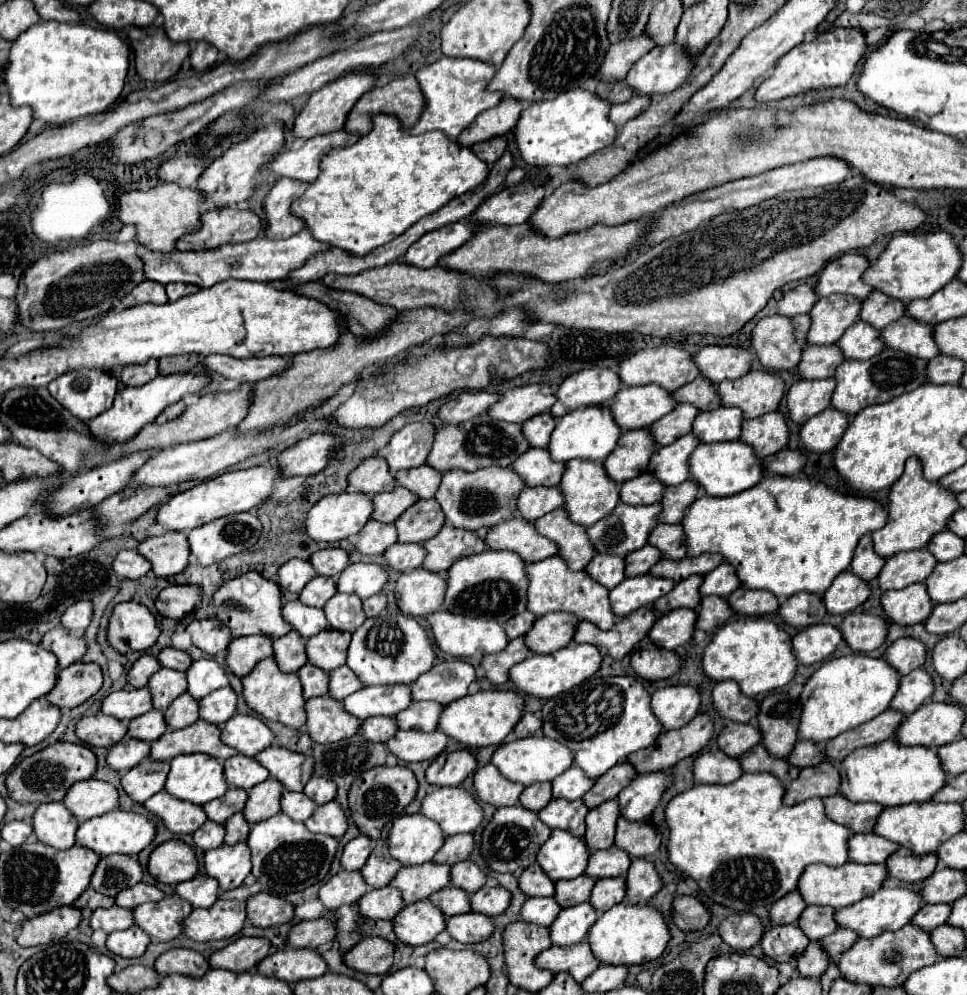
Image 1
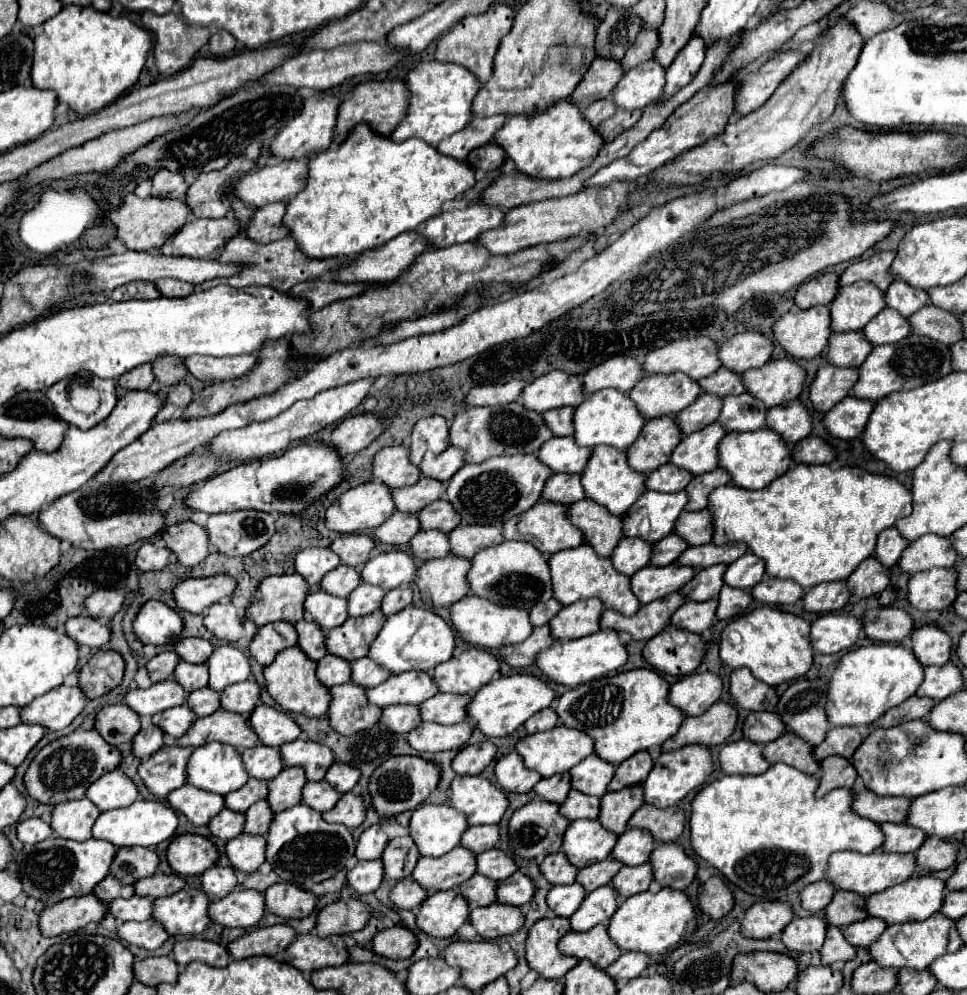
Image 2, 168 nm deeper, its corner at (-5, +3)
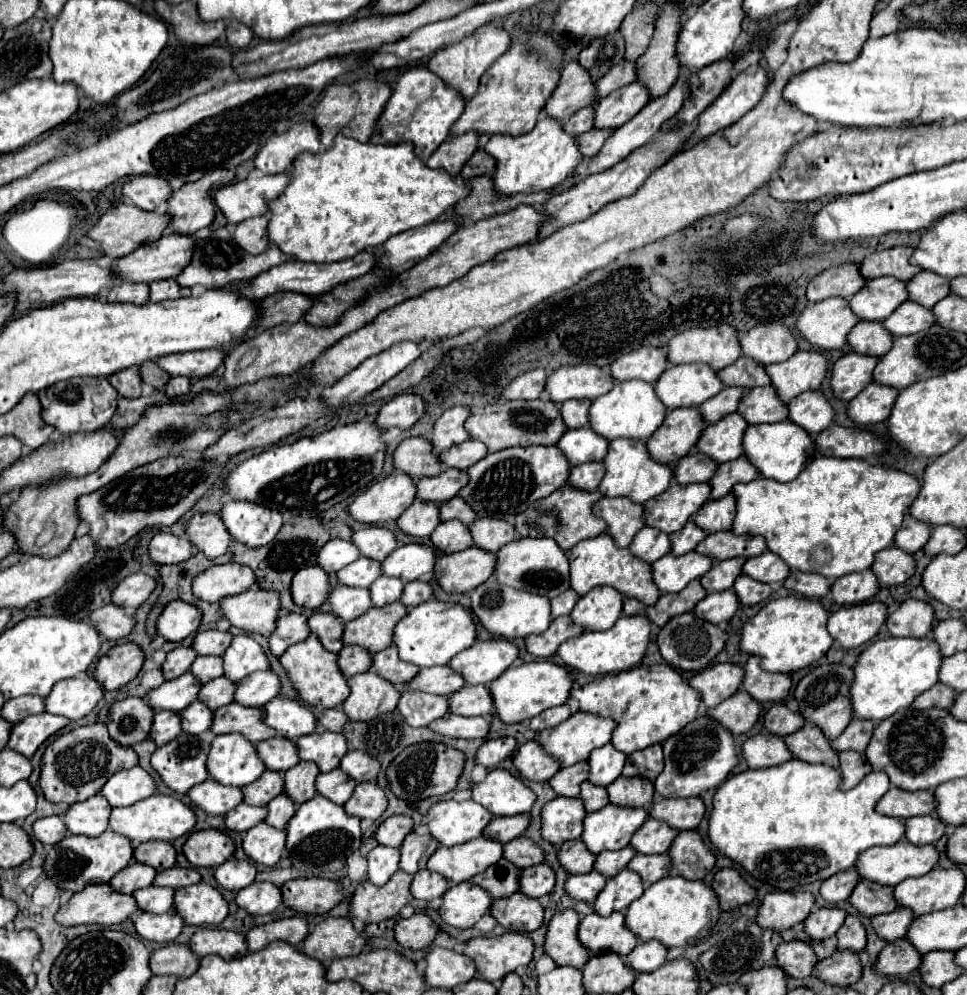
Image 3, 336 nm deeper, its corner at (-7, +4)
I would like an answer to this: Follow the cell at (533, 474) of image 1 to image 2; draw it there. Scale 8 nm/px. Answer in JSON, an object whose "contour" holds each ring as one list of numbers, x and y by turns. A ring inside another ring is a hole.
{"contour":[[573,436,551,438,539,450,539,460,545,462,553,472,583,472,587,460,591,458,591,448,583,448]]}

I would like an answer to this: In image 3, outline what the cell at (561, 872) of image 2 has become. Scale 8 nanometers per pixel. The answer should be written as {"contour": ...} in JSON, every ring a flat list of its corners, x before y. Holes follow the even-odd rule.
{"contour":[[567,841,559,847,559,863,561,867,571,873,571,875,581,875,581,873,587,873,591,871,593,867,593,861,595,861,595,855,589,853,585,847,583,847,583,841]]}

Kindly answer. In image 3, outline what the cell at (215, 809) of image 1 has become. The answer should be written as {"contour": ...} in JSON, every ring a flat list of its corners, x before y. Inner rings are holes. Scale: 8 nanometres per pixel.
{"contour":[[265,771,253,785,245,785,243,803,253,807,265,807,273,797,283,793,283,775,275,771]]}

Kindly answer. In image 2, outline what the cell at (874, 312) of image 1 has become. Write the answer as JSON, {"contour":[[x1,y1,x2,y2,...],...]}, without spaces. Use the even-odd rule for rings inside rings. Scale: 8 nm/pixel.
{"contour":[[895,280,889,286,889,290,885,292,885,300,887,300,889,308,893,308,905,316,915,314,919,308,923,308,929,302,927,292,915,290,913,286,907,286,907,282,903,282,903,280]]}

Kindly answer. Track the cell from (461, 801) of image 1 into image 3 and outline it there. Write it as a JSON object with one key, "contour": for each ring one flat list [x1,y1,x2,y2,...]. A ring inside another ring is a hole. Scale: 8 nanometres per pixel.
{"contour":[[491,769,485,781,473,781,471,797,493,817,527,813,535,801,535,793,505,769]]}

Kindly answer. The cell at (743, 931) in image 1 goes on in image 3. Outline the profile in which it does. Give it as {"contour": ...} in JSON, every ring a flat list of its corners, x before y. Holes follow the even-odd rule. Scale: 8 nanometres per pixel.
{"contour":[[789,891,769,893,765,895,757,911,757,925,761,929,771,931,791,929,811,913,813,903,815,897,811,893,789,893]]}

